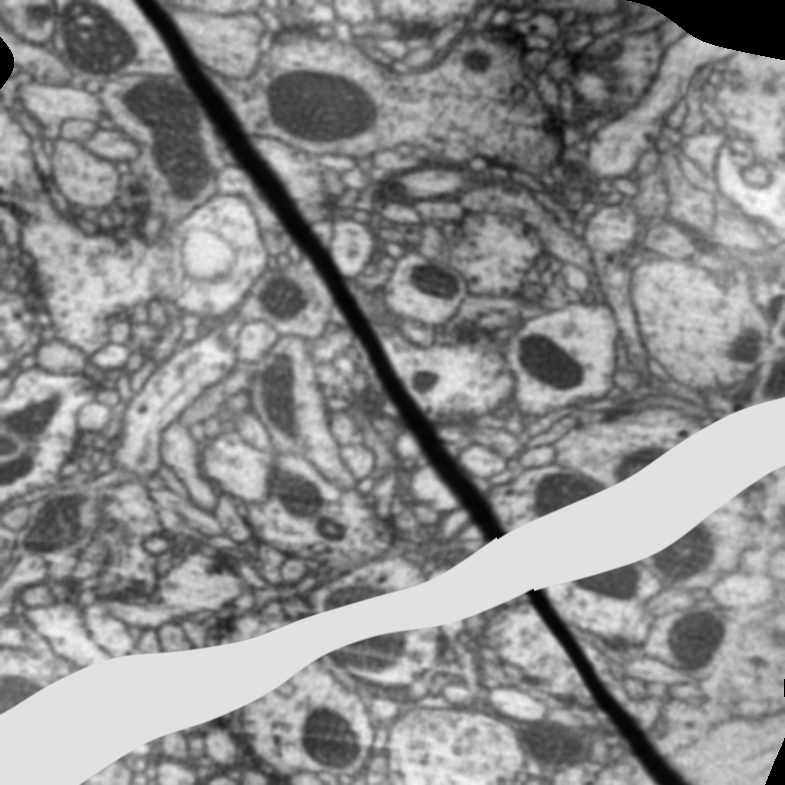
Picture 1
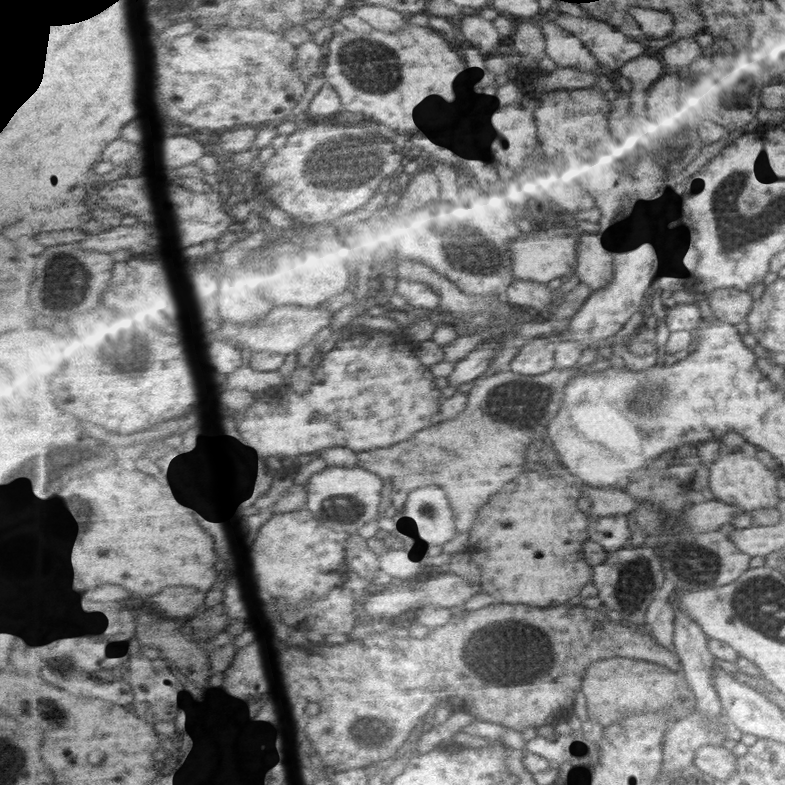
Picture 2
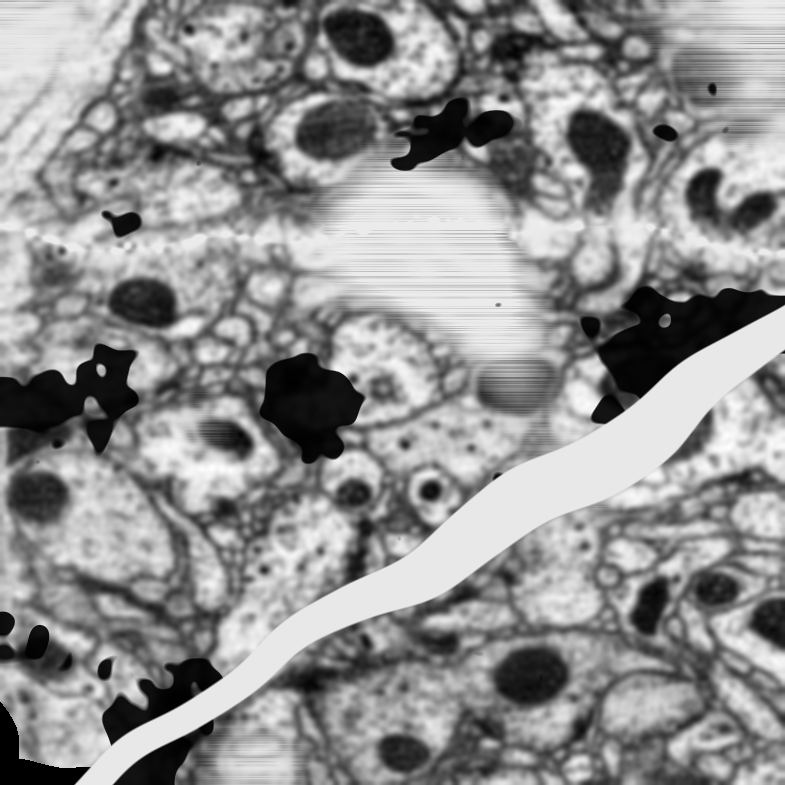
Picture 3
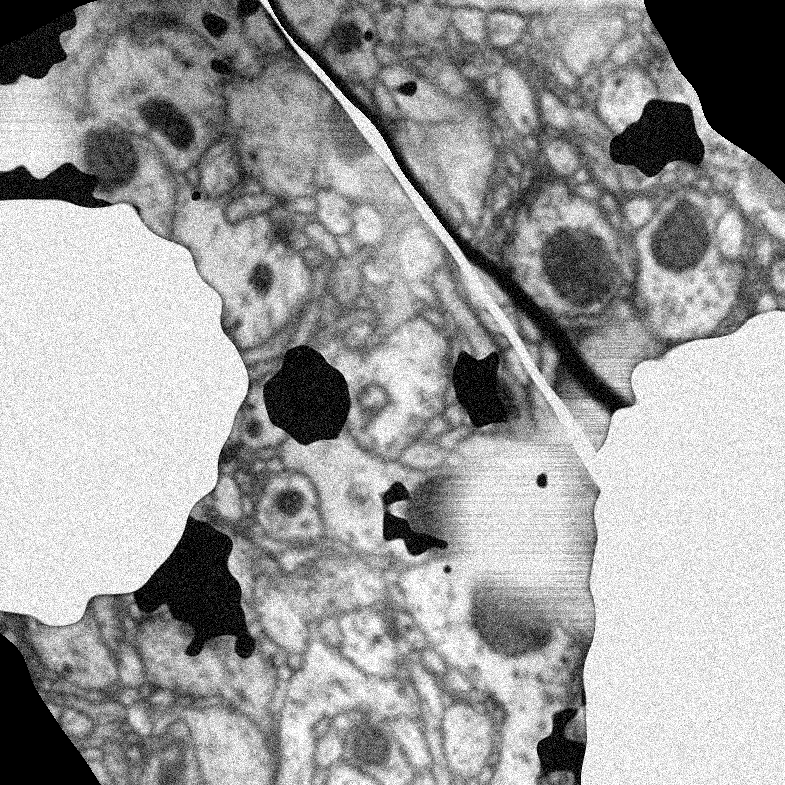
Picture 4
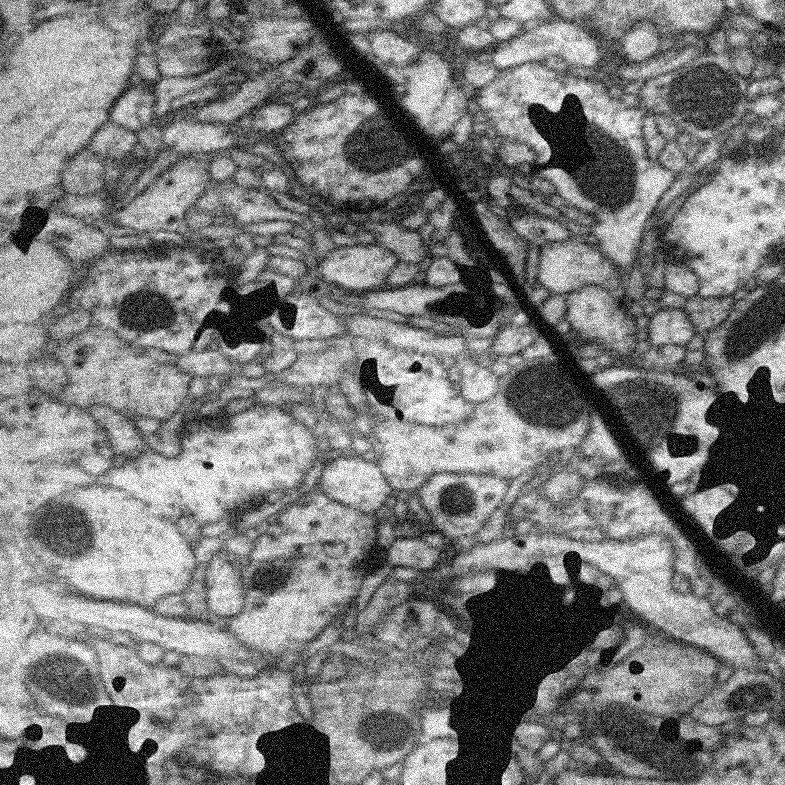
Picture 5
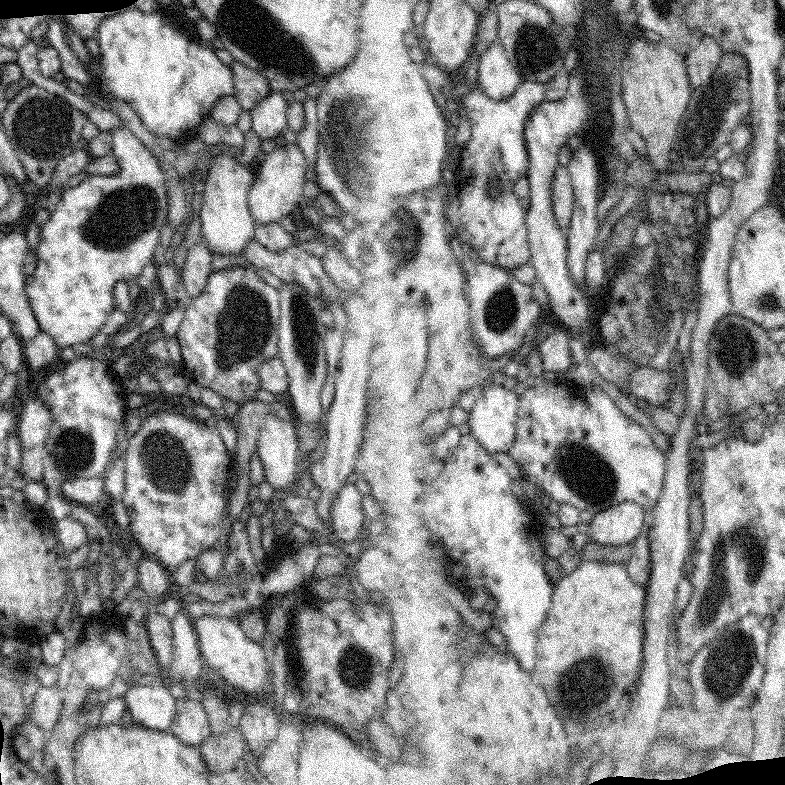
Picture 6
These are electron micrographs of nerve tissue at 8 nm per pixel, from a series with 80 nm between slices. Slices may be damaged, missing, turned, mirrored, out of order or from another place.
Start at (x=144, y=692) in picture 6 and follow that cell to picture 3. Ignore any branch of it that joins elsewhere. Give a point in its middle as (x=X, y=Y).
(x=104, y=117)

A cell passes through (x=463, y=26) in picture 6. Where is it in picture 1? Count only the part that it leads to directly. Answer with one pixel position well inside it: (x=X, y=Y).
(x=87, y=180)

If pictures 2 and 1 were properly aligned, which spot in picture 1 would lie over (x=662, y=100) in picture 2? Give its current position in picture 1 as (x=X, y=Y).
(x=32, y=568)

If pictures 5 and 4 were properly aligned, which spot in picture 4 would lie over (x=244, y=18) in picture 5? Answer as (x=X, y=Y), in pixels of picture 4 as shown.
(x=639, y=75)

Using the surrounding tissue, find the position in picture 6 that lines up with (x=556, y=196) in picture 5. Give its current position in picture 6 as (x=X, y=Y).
(x=160, y=254)

